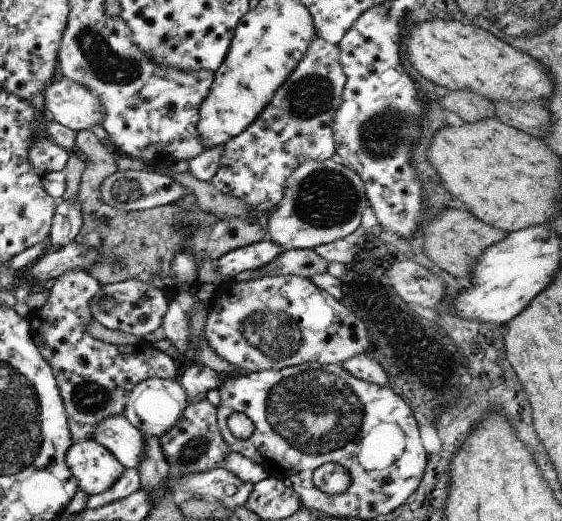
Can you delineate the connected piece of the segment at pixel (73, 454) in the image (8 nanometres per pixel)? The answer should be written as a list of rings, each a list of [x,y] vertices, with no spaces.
[[[94,439],[73,443],[66,454],[65,462],[75,475],[77,485],[90,496],[109,490],[121,478],[125,470],[114,454]]]

